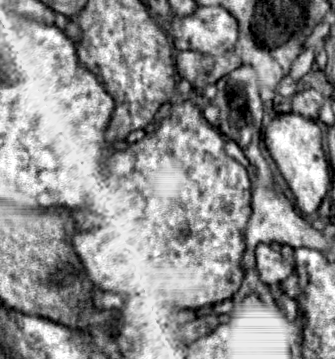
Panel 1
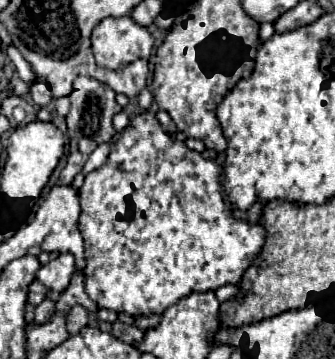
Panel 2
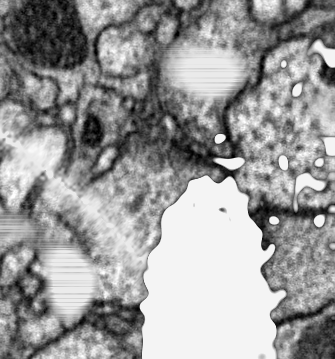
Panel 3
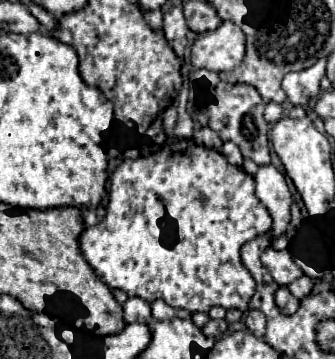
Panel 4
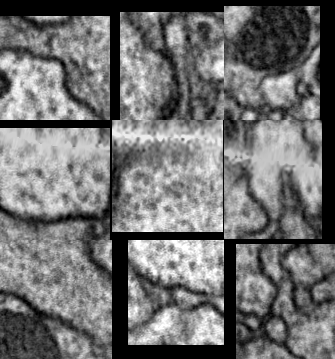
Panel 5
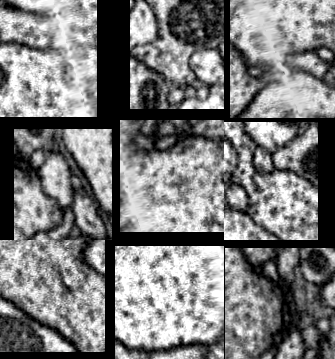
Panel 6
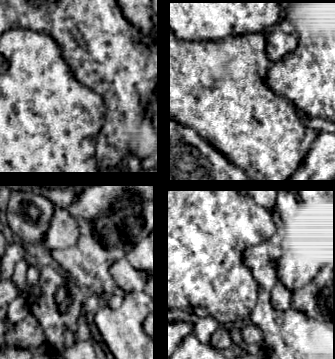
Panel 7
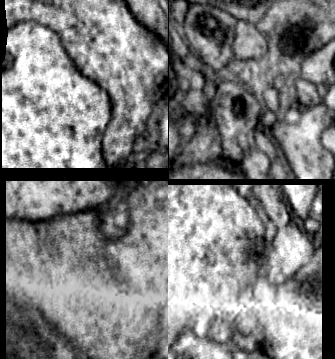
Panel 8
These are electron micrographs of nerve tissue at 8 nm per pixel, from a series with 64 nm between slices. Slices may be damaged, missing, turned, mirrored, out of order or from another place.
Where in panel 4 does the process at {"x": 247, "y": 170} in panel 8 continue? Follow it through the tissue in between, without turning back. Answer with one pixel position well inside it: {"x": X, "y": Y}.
{"x": 272, "y": 190}

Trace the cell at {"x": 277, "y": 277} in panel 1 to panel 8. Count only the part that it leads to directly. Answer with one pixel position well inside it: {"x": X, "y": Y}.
{"x": 293, "y": 250}

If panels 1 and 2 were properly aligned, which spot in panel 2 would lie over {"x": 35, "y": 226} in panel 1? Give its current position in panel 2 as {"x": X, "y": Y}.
{"x": 304, "y": 218}

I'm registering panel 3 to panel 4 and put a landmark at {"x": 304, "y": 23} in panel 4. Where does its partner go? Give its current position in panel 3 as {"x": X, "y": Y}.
{"x": 35, "y": 28}

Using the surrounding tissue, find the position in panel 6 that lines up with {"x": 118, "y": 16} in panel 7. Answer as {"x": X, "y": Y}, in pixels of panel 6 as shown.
{"x": 239, "y": 262}

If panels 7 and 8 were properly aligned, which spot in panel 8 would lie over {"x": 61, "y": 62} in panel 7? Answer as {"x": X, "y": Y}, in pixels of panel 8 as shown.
{"x": 67, "y": 57}

